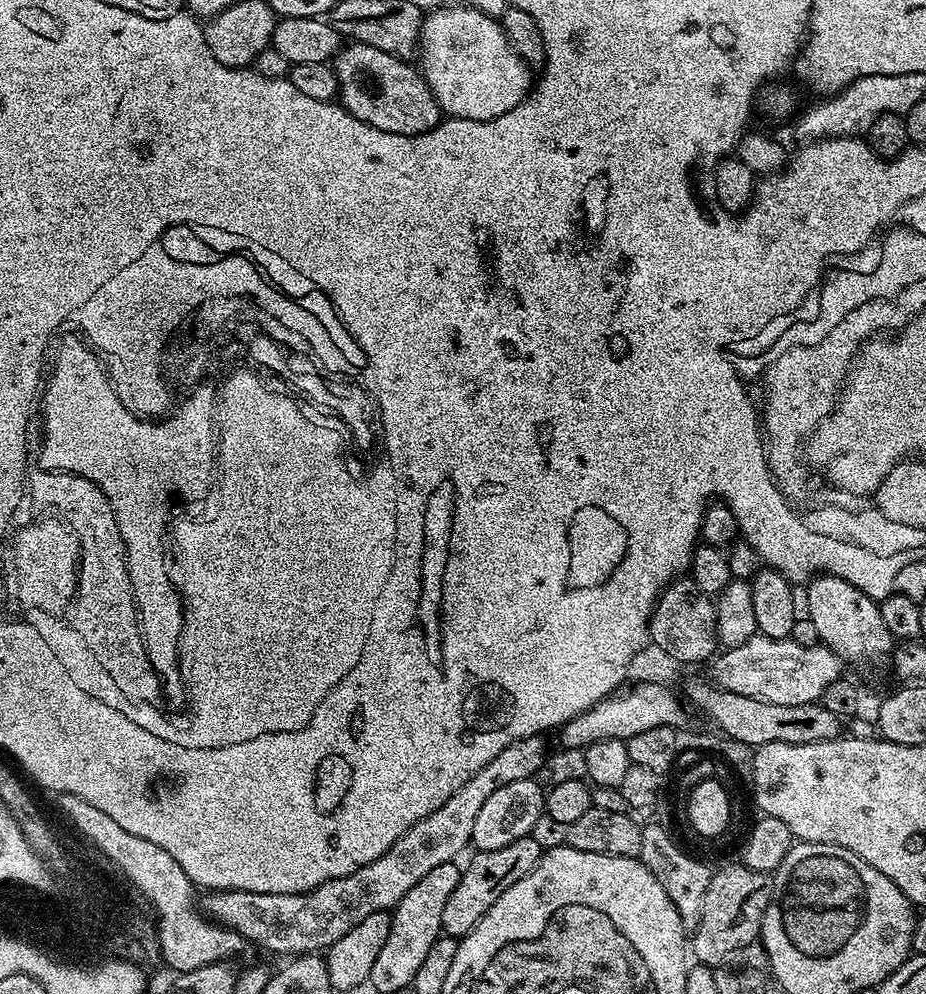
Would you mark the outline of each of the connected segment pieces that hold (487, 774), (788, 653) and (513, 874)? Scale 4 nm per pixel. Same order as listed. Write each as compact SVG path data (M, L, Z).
M543 735L527 736L521 740L510 742L506 750L490 758L466 786L458 786L434 814L426 814L386 854L374 858L366 866L354 870L354 874L346 874L342 878L334 878L325 884L311 888L309 892L298 894L262 894L261 892L243 892L242 890L212 890L203 897L203 915L213 919L217 924L234 930L249 945L265 948L268 952L281 952L284 958L302 956L304 953L323 953L342 934L354 930L358 922L363 922L369 914L387 912L395 908L401 898L415 886L420 879L434 866L451 864L456 855L468 848L472 843L471 830L474 820L490 794L510 782L518 779L535 777L542 766L546 755Z
M759 634L742 642L742 646L721 651L711 661L710 667L712 667L710 680L717 688L726 690L730 694L742 694L746 698L758 698L762 702L774 702L777 706L815 704L823 697L826 686L830 686L830 682L839 680L842 676L842 672L840 672L840 668L842 669L841 660L823 644L798 646L798 642L794 642L790 638L775 640Z
M529 834L511 842L508 846L498 850L477 851L473 860L463 865L458 886L454 886L454 894L450 894L450 899L446 902L446 907L442 910L441 933L445 936L462 937L474 930L474 926L484 917L486 910L518 882L540 861L542 847L535 840L535 835Z

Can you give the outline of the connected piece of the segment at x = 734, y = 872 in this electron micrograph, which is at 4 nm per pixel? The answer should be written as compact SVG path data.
M743 862L717 867L710 878L710 886L706 886L706 898L702 898L700 921L690 936L691 955L696 955L699 963L715 966L730 958L734 950L757 943L771 897L772 876L769 873L750 870Z

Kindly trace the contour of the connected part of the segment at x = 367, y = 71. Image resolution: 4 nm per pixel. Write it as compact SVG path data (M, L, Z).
M348 42L341 47L334 57L337 86L339 88L338 100L343 108L358 122L366 122L378 130L386 130L390 134L403 136L417 136L419 132L429 132L435 128L442 119L442 113L430 86L425 82L415 67L408 65L407 59L386 54L374 46Z

